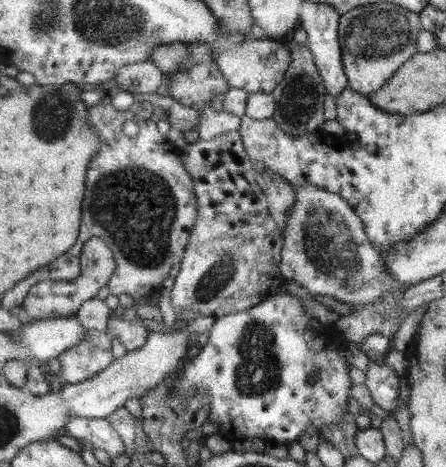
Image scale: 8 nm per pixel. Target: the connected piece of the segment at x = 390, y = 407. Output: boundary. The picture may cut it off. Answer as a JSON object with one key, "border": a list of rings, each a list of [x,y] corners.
{"border":[[[369,359],[363,385],[369,392],[373,404],[386,412],[393,413],[397,408],[399,383],[400,379],[395,376],[391,367]]]}

